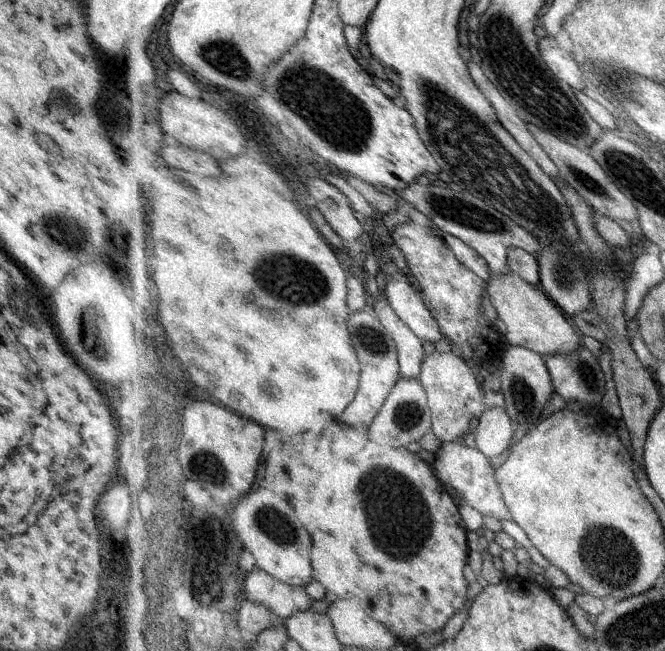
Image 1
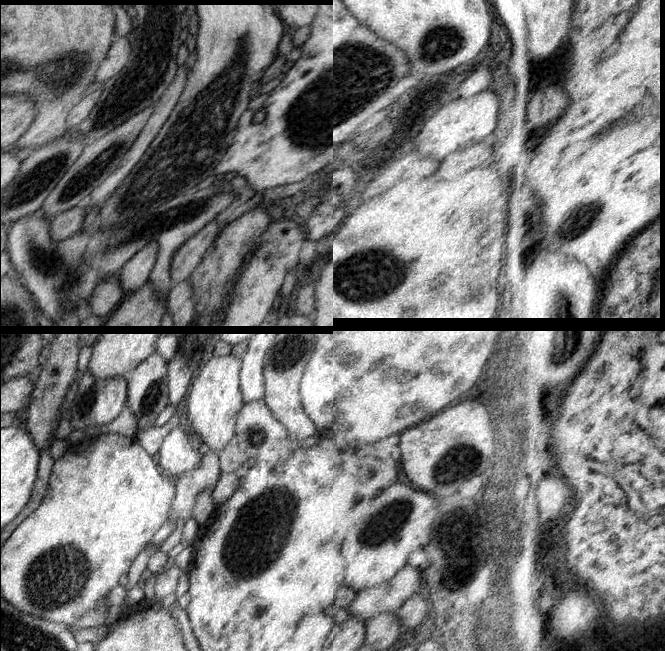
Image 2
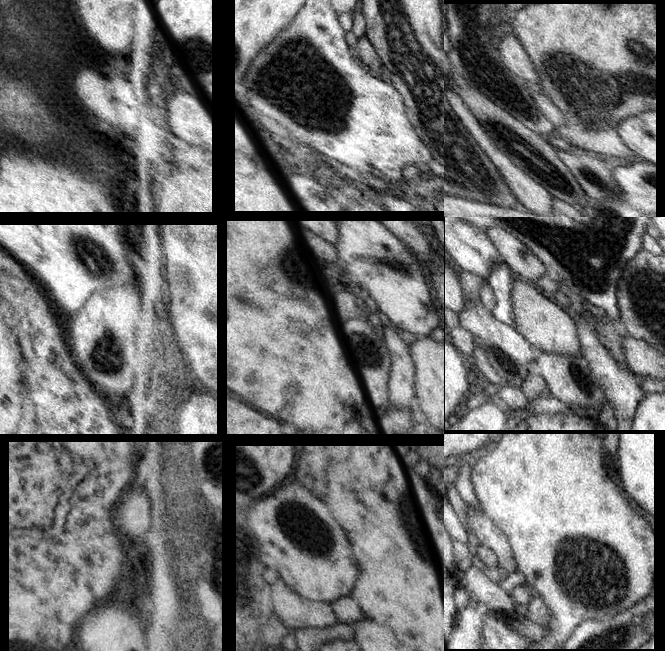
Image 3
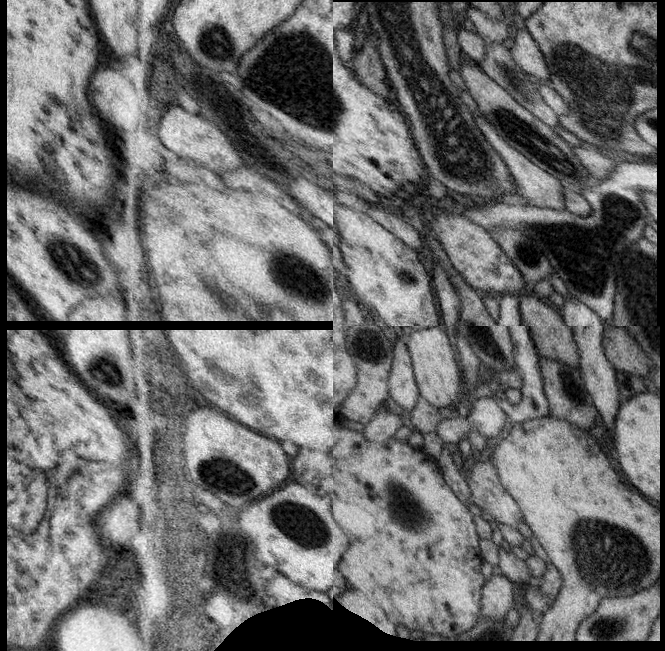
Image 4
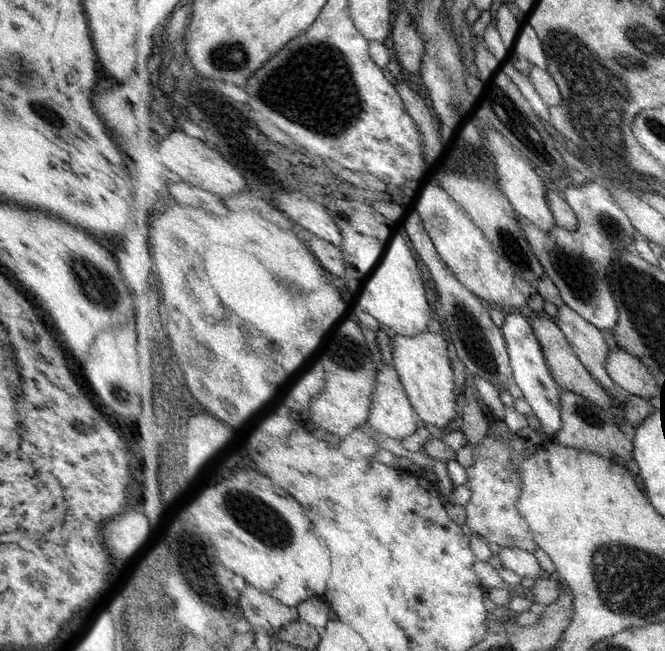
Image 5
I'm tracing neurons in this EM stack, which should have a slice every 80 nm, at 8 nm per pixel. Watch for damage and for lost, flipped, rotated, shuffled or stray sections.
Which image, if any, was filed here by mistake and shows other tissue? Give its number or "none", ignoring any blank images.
none

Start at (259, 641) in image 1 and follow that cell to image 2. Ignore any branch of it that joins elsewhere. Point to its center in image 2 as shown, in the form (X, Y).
(380, 632)

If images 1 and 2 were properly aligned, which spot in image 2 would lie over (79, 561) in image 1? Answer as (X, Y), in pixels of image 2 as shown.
(587, 540)

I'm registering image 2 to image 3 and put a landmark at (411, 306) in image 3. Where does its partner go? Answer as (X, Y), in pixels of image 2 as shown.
(245, 303)

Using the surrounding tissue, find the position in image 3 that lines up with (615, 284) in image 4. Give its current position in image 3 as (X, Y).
(615, 285)

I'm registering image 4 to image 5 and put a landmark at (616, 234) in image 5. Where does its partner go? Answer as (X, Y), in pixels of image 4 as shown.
(621, 216)

